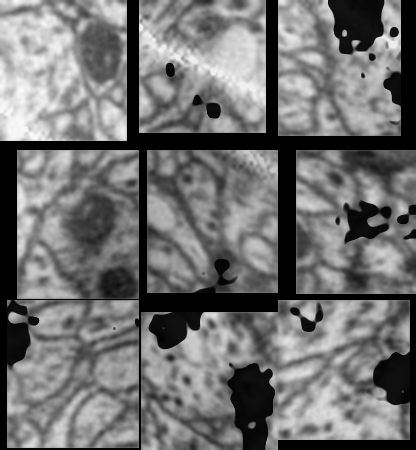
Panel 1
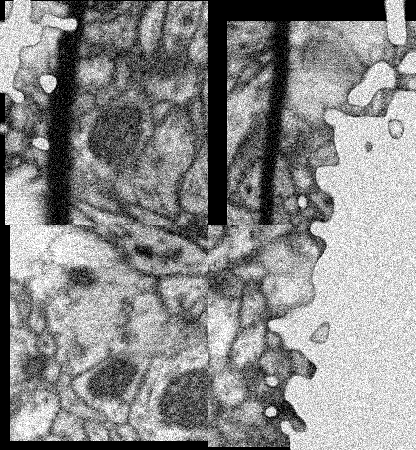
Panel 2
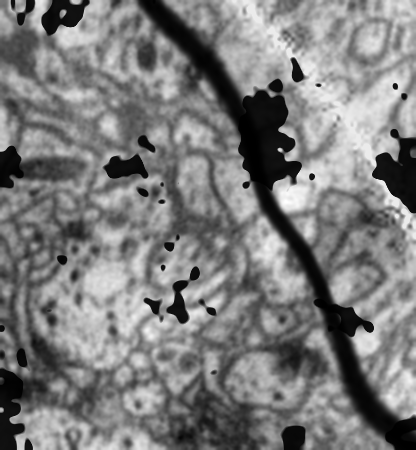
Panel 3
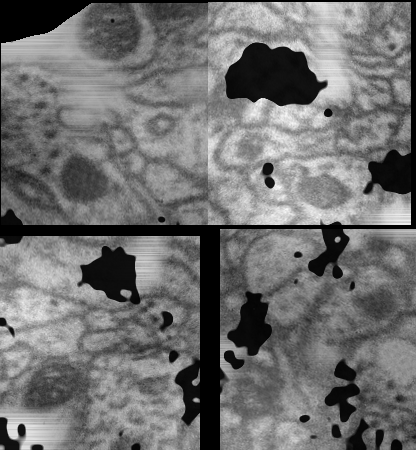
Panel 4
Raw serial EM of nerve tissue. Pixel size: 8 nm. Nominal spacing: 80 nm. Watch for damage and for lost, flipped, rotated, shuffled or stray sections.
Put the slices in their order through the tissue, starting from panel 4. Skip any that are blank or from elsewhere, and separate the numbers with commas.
4, 3, 1, 2

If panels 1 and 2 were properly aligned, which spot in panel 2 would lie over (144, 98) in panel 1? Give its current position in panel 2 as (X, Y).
(239, 366)

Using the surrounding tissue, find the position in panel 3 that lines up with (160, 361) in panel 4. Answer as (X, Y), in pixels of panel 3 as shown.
(177, 72)

